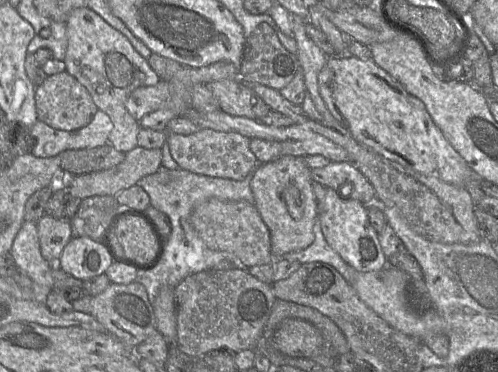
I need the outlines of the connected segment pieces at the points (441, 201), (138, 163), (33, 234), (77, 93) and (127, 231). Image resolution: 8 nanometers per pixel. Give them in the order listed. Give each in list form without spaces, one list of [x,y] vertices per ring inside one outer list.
[[[258,83],[250,85],[271,110],[290,117],[294,124],[321,134],[344,148],[348,153],[350,162],[373,185],[376,192],[376,203],[395,209],[417,234],[431,241],[444,244],[470,244],[482,239],[474,214],[475,203],[465,187],[443,182],[436,177],[422,174],[385,158],[355,140],[339,121],[325,120],[324,118],[322,121],[314,120],[305,113],[301,105],[289,102],[279,91]]]
[[[136,146],[133,150],[125,153],[125,159],[117,166],[100,172],[83,174],[79,176],[67,176],[60,174],[57,176],[57,186],[66,187],[66,189],[79,199],[86,199],[92,196],[114,196],[121,191],[132,186],[138,185],[140,180],[150,174],[157,172],[162,166],[161,149],[144,149]]]
[[[25,221],[19,230],[11,248],[16,267],[24,271],[33,282],[33,295],[35,301],[45,304],[49,293],[54,290],[54,280],[52,276],[53,266],[41,254],[38,237],[37,222]]]
[[[66,71],[47,76],[35,90],[37,119],[56,130],[75,131],[87,126],[98,111],[87,89]]]
[[[125,216],[117,224],[116,237],[127,257],[139,264],[153,260],[158,243],[146,222],[137,216]]]

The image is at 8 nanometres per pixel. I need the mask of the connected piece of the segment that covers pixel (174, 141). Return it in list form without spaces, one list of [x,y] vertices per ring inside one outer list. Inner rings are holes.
[[[198,129],[190,135],[167,134],[170,153],[178,168],[209,177],[243,180],[258,160],[249,147],[250,139],[235,132]]]

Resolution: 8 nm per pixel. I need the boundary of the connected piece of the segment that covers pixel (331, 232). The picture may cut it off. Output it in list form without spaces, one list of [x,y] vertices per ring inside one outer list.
[[[325,188],[320,223],[327,243],[357,272],[375,272],[384,269],[388,265],[387,258],[379,243],[378,233],[369,222],[367,204],[355,199],[342,198],[339,193],[339,190]]]

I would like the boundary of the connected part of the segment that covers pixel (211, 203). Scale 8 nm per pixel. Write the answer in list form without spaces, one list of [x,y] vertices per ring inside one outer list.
[[[211,198],[193,210],[190,222],[208,248],[232,253],[247,267],[274,262],[269,229],[254,204]]]

